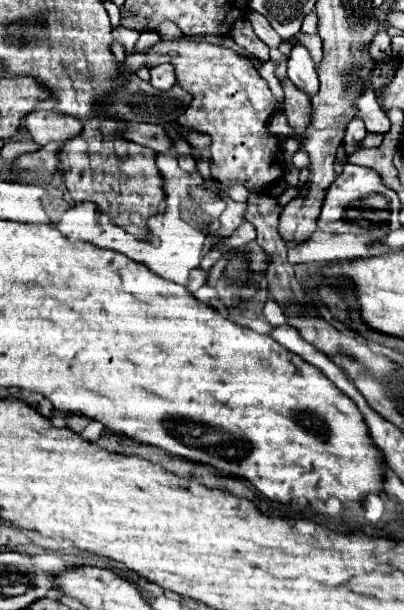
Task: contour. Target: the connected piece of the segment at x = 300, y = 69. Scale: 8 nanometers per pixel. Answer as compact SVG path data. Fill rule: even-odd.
M299 43L289 53L287 75L293 81L293 85L297 89L305 91L309 97L317 93L319 77L317 77L317 71L315 71L315 63L313 63L309 51L303 45L299 45Z

